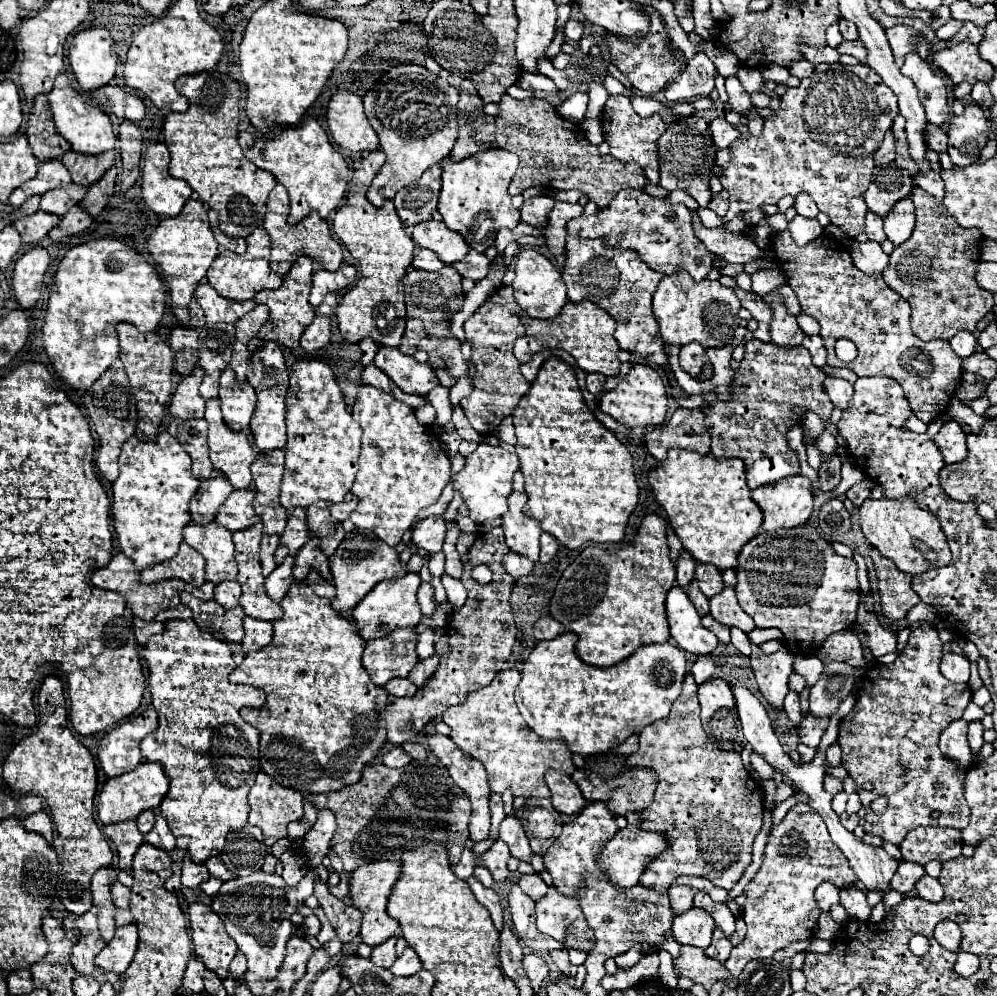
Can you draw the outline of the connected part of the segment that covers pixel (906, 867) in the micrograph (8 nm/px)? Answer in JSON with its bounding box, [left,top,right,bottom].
[891,861,925,893]

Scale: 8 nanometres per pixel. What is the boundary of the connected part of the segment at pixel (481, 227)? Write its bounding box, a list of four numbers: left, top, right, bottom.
[437,149,519,253]

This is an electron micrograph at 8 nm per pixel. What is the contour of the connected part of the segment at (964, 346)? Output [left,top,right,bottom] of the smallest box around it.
[949,331,977,357]

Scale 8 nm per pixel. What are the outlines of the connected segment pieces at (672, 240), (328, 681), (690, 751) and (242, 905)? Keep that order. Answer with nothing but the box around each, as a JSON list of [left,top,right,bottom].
[[567,189,713,281],[229,577,389,795],[627,673,765,893],[213,863,329,979]]

